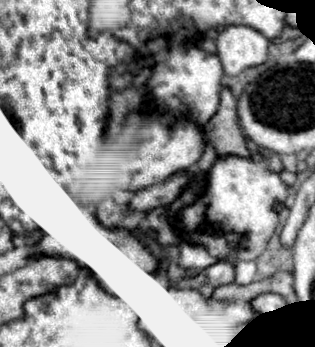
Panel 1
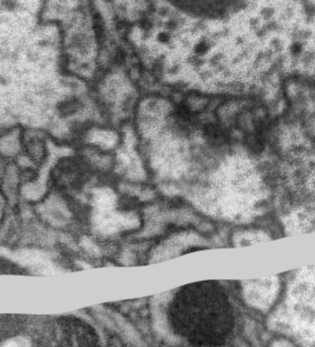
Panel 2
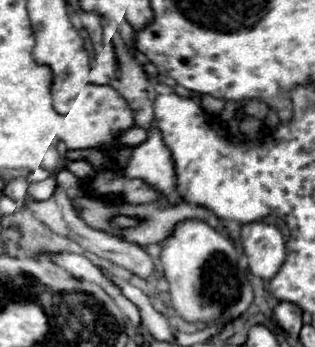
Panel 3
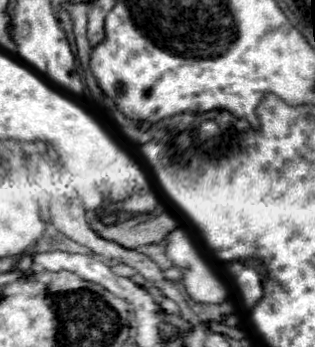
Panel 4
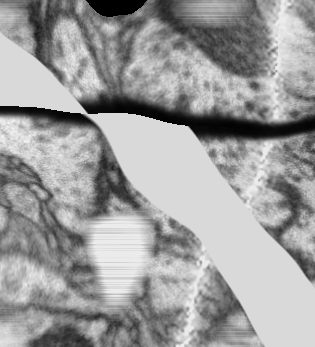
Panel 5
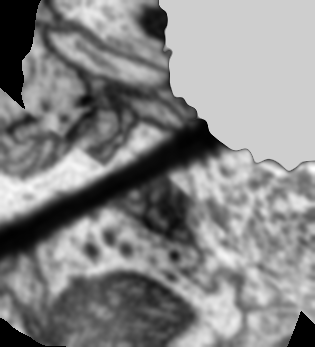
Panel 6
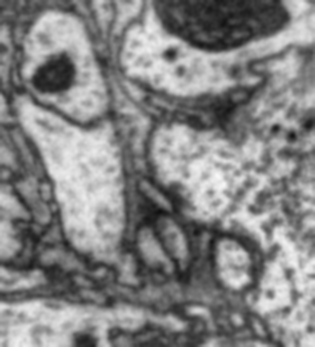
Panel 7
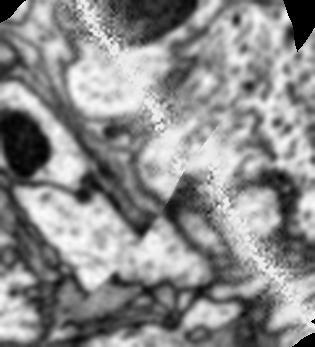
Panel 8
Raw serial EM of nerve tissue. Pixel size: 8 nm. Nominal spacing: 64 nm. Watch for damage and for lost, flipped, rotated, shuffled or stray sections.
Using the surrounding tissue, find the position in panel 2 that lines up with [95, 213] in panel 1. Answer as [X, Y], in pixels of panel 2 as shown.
[120, 76]

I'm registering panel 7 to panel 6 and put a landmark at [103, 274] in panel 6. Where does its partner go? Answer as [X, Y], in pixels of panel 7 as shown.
[184, 41]

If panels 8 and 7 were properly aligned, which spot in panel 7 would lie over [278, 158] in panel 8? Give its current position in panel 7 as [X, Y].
[255, 225]

